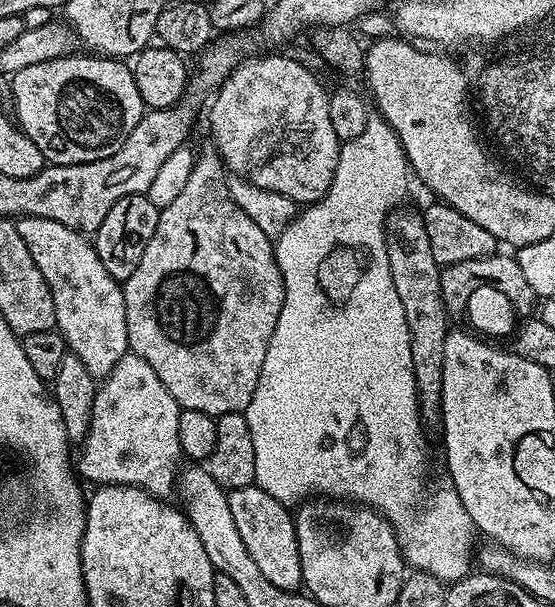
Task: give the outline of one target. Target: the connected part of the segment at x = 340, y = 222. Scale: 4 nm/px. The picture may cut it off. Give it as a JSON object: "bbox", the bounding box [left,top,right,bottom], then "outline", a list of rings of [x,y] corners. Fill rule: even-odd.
{"bbox":[244,113,476,584],"outline":[[[370,113],[368,128],[364,128],[363,134],[356,136],[356,140],[341,143],[336,172],[328,192],[319,202],[311,202],[305,209],[298,212],[294,221],[287,224],[283,234],[274,242],[274,255],[282,273],[286,295],[284,304],[280,308],[280,316],[276,320],[276,328],[270,337],[264,364],[260,368],[256,392],[246,405],[244,413],[248,420],[248,432],[252,432],[252,448],[256,448],[254,481],[261,490],[268,492],[268,496],[287,504],[301,504],[311,496],[325,496],[371,507],[384,515],[394,527],[394,535],[398,537],[398,544],[402,548],[402,557],[409,565],[411,562],[414,570],[423,570],[442,582],[453,584],[471,573],[472,555],[476,550],[476,541],[474,542],[476,531],[474,522],[468,516],[460,496],[452,488],[436,491],[427,500],[423,510],[418,507],[418,501],[422,498],[422,481],[426,478],[426,442],[422,439],[424,423],[418,411],[408,320],[404,320],[404,304],[400,304],[396,284],[392,284],[392,268],[388,268],[386,219],[405,203],[402,201],[410,190],[410,182],[412,183],[412,171],[396,132],[385,122],[381,114]]]}

